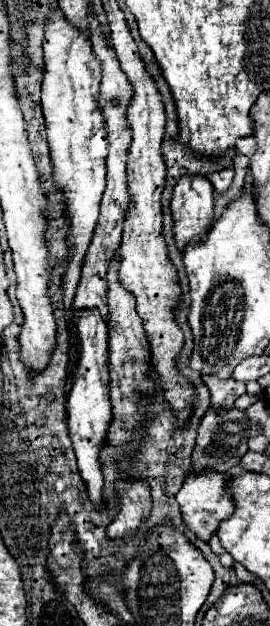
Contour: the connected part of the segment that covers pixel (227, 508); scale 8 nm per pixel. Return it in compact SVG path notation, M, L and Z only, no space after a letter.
M203 474L203 476L189 476L181 490L177 492L177 504L183 516L183 522L187 524L189 530L195 532L197 538L201 538L203 542L209 542L209 538L213 536L213 532L217 530L217 526L221 524L223 518L229 518L229 514L233 514L235 506L233 500L223 492L223 486L227 482L227 474Z

